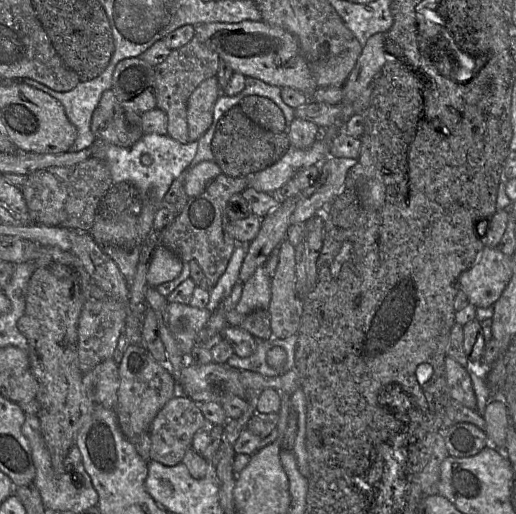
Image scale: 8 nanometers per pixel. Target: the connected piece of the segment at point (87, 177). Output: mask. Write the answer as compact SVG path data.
M89 157L70 166L36 170L26 176L26 182L21 191L31 222L90 232L100 201L112 183L107 165L97 157Z

